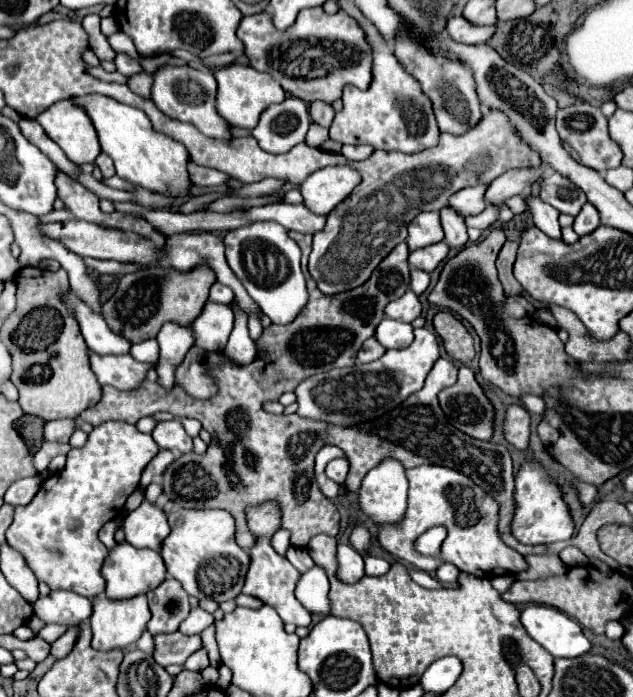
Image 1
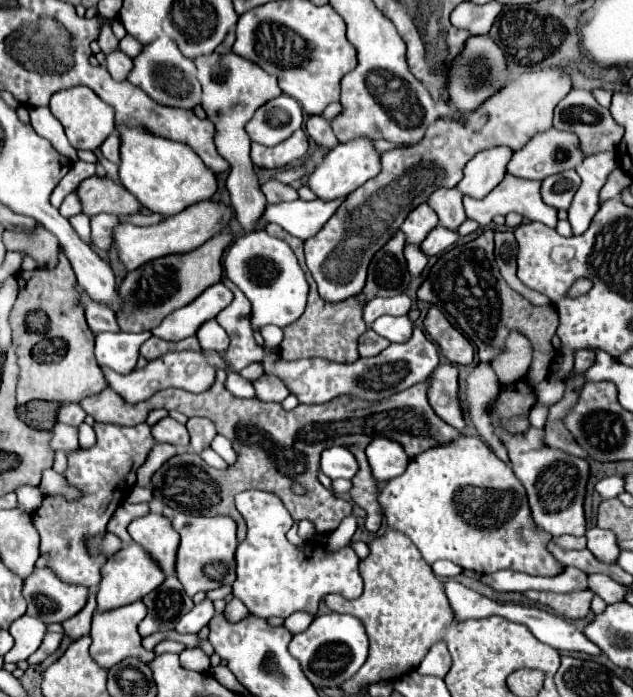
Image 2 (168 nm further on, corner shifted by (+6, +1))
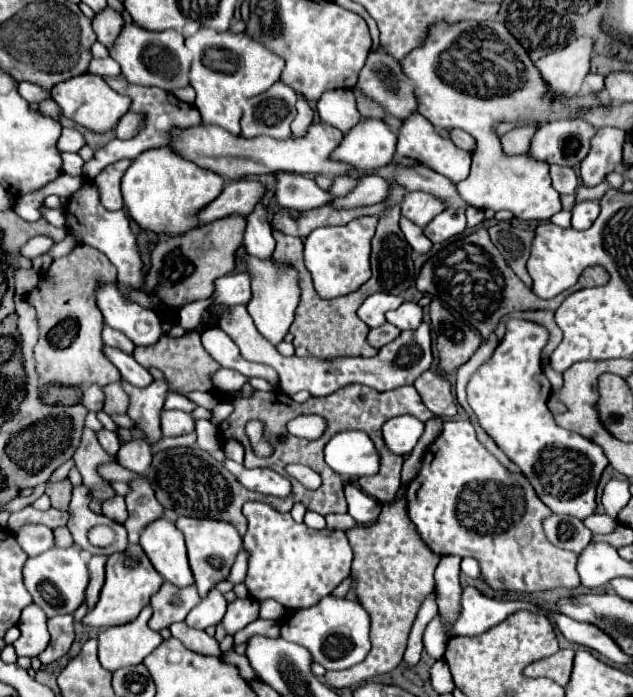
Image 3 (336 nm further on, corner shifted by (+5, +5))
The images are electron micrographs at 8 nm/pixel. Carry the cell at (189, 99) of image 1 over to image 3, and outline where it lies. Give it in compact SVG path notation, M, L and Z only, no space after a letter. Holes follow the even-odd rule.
M125 23L117 35L109 57L121 65L121 73L133 85L155 85L163 91L189 85L189 57L183 35L177 31L147 31L135 23Z

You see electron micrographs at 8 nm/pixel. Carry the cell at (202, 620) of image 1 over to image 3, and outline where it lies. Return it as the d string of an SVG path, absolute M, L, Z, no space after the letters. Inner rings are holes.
M211 589L205 599L199 601L199 605L193 607L193 611L187 615L185 623L193 629L207 629L209 625L217 625L227 611L227 601L221 591Z

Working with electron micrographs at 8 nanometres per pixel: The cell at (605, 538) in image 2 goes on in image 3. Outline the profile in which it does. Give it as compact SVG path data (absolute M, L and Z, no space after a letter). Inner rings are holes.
M599 513L589 515L583 523L585 523L585 527L589 527L593 533L611 533L611 531L617 527L615 521L607 519L607 515L599 515Z

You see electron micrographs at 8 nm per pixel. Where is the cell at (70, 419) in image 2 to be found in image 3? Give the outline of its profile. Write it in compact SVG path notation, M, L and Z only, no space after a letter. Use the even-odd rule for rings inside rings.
M89 385L89 387L83 391L81 403L83 403L85 407L89 407L91 411L101 411L101 409L103 409L103 403L105 403L103 387L101 387L101 385Z

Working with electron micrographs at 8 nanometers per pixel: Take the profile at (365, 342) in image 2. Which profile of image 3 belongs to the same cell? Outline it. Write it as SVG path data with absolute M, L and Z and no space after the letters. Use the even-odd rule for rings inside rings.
M383 323L381 327L375 327L375 329L369 331L367 341L369 341L369 345L373 345L375 349L381 349L381 347L387 345L389 341L393 341L399 333L401 333L401 331L399 331L395 325L391 325L391 323Z

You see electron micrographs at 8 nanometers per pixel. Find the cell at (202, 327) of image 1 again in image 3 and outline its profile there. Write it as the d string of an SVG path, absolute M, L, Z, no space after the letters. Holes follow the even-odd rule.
M207 327L207 329L203 329L201 341L203 341L203 347L207 349L207 353L211 357L215 357L215 361L221 367L235 369L235 371L243 373L245 377L263 377L273 387L279 385L277 371L273 371L269 365L251 363L251 361L243 359L243 355L241 355L239 347L235 345L235 341L221 327Z

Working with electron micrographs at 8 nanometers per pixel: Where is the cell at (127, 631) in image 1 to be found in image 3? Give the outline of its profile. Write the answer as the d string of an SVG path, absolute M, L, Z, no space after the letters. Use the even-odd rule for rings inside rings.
M145 607L135 621L101 631L99 661L107 671L139 665L153 649L159 647L163 637L147 625L151 613L151 607Z

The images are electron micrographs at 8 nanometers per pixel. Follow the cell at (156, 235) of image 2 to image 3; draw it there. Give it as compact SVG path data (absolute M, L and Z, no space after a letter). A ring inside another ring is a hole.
M241 179L241 181L231 181L225 185L223 193L207 205L199 213L199 221L207 223L211 219L221 219L223 215L239 213L239 215L249 215L255 205L263 199L267 187L261 185L257 179Z

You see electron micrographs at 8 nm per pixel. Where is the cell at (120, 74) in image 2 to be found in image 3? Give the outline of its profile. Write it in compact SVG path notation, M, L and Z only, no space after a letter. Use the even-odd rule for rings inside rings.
M105 7L103 11L95 13L93 31L97 33L97 39L105 47L111 47L111 43L115 41L115 35L119 35L121 27L123 27L123 17L113 7Z

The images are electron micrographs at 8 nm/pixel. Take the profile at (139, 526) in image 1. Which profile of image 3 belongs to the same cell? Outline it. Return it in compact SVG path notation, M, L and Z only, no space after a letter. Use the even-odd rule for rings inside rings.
M157 519L141 533L141 547L151 559L157 573L175 587L189 587L195 583L187 561L183 533L167 519Z

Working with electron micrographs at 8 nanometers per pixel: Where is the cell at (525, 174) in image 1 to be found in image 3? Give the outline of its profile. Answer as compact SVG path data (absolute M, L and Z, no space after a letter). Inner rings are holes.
M567 119L567 121L551 121L541 123L535 137L531 139L529 153L539 159L565 165L565 167L577 167L587 151L589 141L597 131L591 123L583 119Z

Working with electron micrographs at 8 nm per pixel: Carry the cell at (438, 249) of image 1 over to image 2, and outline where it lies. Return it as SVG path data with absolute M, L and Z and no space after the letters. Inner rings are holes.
M438 225L438 227L432 229L430 235L420 243L420 249L422 249L424 255L432 257L432 255L436 255L436 253L448 249L452 243L456 243L456 239L458 239L458 233L454 233L454 231L446 231L444 227Z

